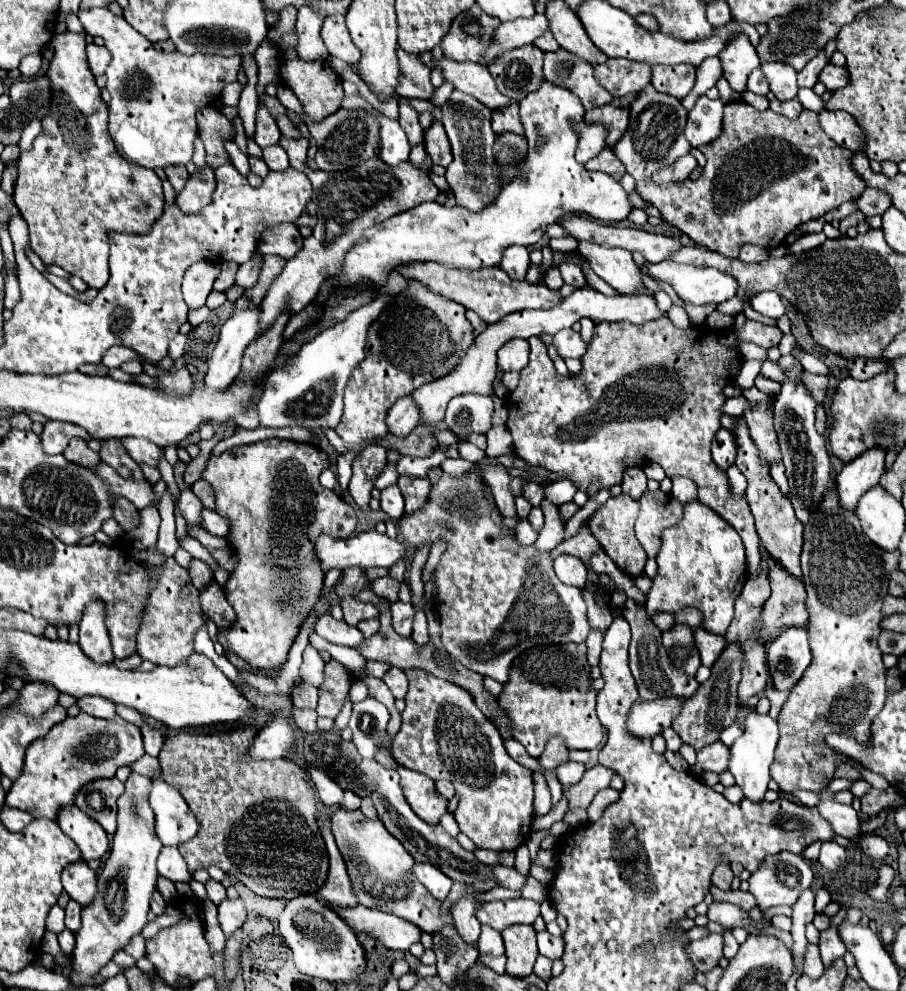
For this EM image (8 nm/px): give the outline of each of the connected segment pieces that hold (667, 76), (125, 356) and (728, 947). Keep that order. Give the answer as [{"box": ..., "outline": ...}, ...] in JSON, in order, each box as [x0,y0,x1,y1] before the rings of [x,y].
[{"box":[651,64,695,100],"outline":[[[679,64],[679,66],[653,66],[651,68],[653,78],[651,84],[657,92],[661,94],[669,94],[677,100],[683,100],[693,84],[695,84],[695,68],[687,66],[687,64]]]},{"box":[103,346,139,368],"outline":[[[113,346],[113,348],[109,348],[107,352],[105,352],[105,356],[103,356],[103,364],[107,368],[118,368],[131,359],[139,359],[139,356],[133,352],[133,350],[127,350],[127,347],[124,346]]]},{"box":[723,932,739,960],"outline":[[[725,932],[725,934],[723,934],[723,938],[725,938],[725,948],[723,948],[725,958],[729,958],[729,960],[731,960],[731,958],[737,954],[739,944],[737,944],[737,940],[733,938],[733,934],[731,934],[731,932]]]}]

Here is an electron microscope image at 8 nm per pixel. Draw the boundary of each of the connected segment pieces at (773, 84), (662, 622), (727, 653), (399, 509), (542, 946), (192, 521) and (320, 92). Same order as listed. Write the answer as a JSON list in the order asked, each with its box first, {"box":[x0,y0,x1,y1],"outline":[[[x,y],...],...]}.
[{"box":[761,62,797,100],"outline":[[[763,62],[761,70],[777,100],[791,100],[797,96],[797,72],[789,64]]]},{"box":[651,612,675,632],"outline":[[[657,612],[651,620],[657,624],[657,628],[659,628],[661,632],[669,630],[669,628],[675,624],[675,622],[673,622],[673,616],[671,616],[671,614],[665,614],[665,612]]]},{"box":[673,644,741,752],"outline":[[[731,644],[713,664],[709,680],[701,684],[699,690],[689,700],[685,700],[683,712],[673,720],[673,730],[683,738],[685,744],[693,746],[699,752],[701,748],[717,742],[721,732],[735,722],[739,710],[739,698],[737,698],[739,680],[741,680],[741,648],[737,644]]]},{"box":[379,486,405,520],"outline":[[[389,486],[389,488],[381,490],[381,500],[379,502],[381,502],[381,510],[393,520],[399,520],[405,514],[405,510],[403,510],[405,500],[403,500],[403,494],[397,486]]]},{"box":[537,930,563,960],"outline":[[[547,930],[537,932],[537,944],[539,944],[539,952],[551,960],[563,956],[563,938],[551,936]]]},{"box":[177,488,203,526],"outline":[[[191,488],[181,490],[179,500],[177,500],[177,508],[179,508],[181,516],[185,518],[187,526],[199,526],[199,524],[201,524],[203,504],[201,504],[201,500],[191,492]]]},{"box":[279,32,343,122],"outline":[[[295,32],[283,36],[281,44],[279,44],[279,52],[283,56],[283,62],[281,62],[281,82],[293,90],[293,94],[299,98],[301,106],[303,106],[303,112],[315,122],[319,120],[325,120],[329,114],[337,112],[341,108],[341,102],[343,102],[343,88],[341,88],[341,80],[337,78],[337,74],[333,72],[333,68],[329,68],[327,62],[301,62],[297,58],[297,52],[295,52]]]}]

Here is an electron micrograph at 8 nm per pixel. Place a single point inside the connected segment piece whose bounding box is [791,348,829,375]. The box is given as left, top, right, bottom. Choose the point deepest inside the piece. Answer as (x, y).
(810, 363)

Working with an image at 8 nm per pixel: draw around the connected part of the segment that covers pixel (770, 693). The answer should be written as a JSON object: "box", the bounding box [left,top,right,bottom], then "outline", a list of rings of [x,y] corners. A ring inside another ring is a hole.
{"box":[765,688,787,720],"outline":[[[771,688],[771,690],[765,690],[765,696],[767,696],[767,698],[769,698],[769,702],[771,702],[769,716],[773,716],[773,720],[777,720],[779,710],[781,710],[783,702],[787,700],[787,692],[781,692],[781,690],[777,690],[777,688]]]}

